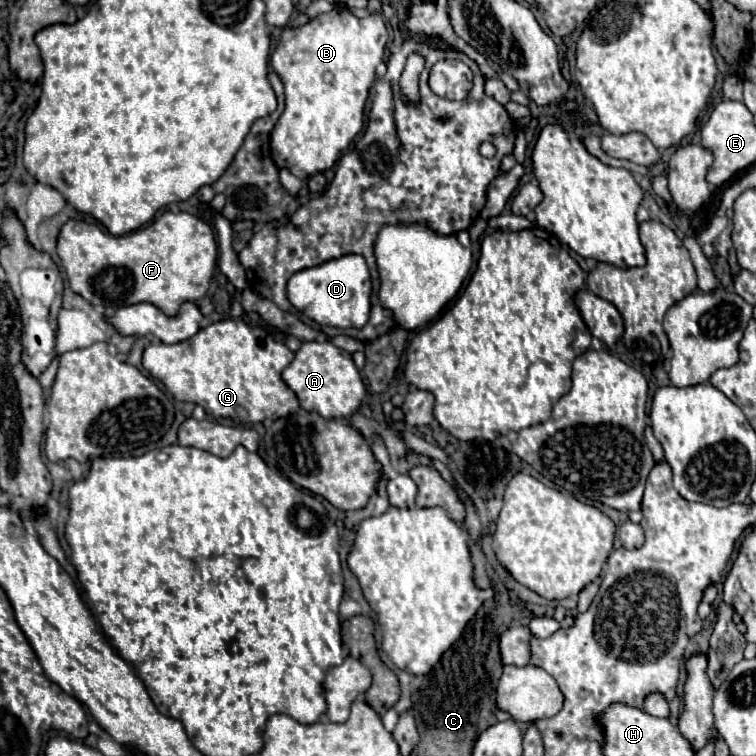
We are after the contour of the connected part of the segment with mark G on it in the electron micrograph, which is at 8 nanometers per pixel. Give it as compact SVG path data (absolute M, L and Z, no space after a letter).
M221 320L201 328L193 338L181 344L163 344L151 342L143 352L143 368L157 380L165 384L165 388L181 402L191 402L201 408L213 419L231 418L235 422L263 422L265 418L277 420L295 412L299 402L295 394L285 386L281 372L293 360L293 352L279 342L269 330L261 326L249 326L243 320Z

